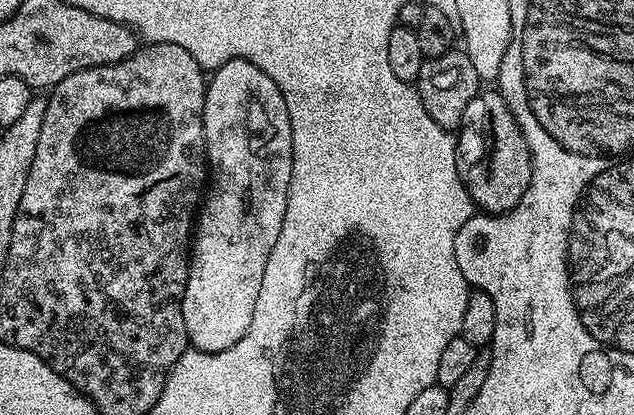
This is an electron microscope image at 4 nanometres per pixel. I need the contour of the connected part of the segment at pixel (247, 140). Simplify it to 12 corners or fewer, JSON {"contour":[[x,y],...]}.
{"contour":[[252,62],[210,75],[188,343],[233,348],[285,220],[289,112]]}

